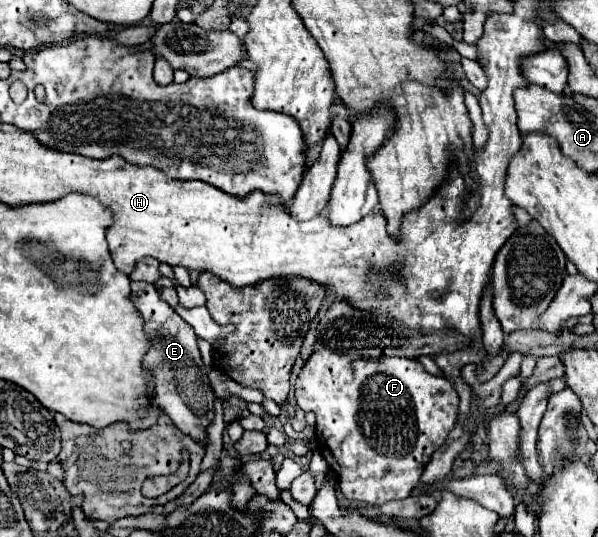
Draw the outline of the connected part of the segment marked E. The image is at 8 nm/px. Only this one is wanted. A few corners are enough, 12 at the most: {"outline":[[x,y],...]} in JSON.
{"outline":[[153,284],[131,300],[151,348],[155,402],[209,444],[215,416],[195,330]]}

